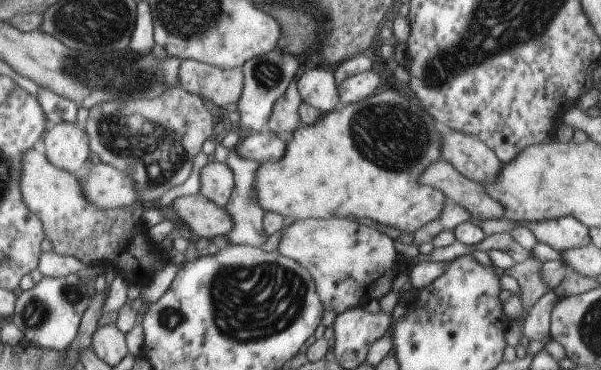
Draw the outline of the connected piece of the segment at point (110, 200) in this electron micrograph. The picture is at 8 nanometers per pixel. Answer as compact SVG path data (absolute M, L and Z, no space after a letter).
M104 162L93 164L89 174L79 178L81 190L91 206L101 210L114 208L132 208L137 201L135 180L127 172L119 172L117 168Z

